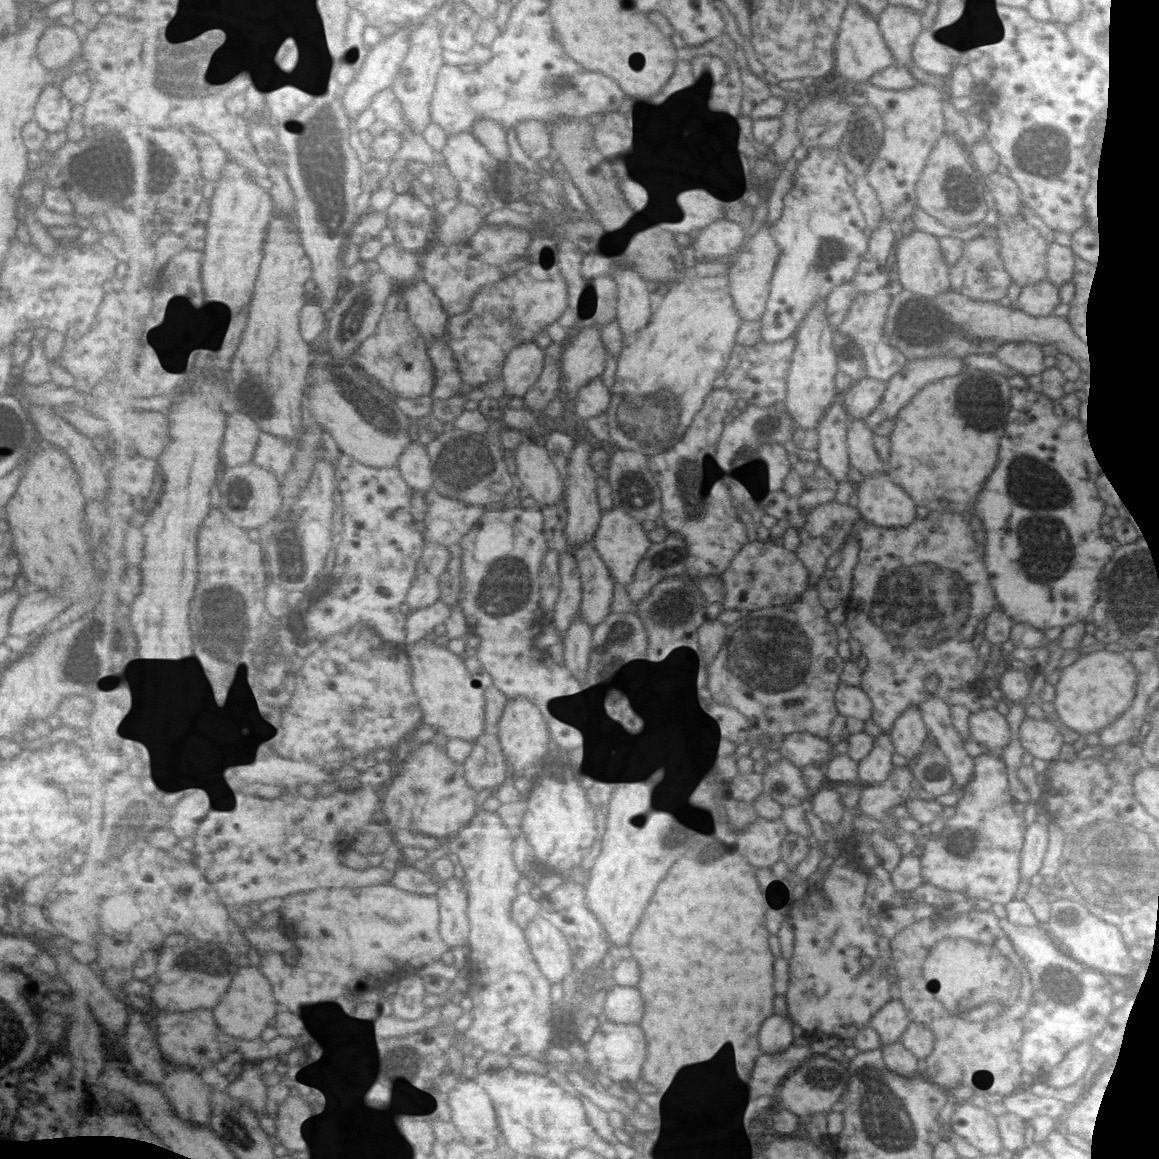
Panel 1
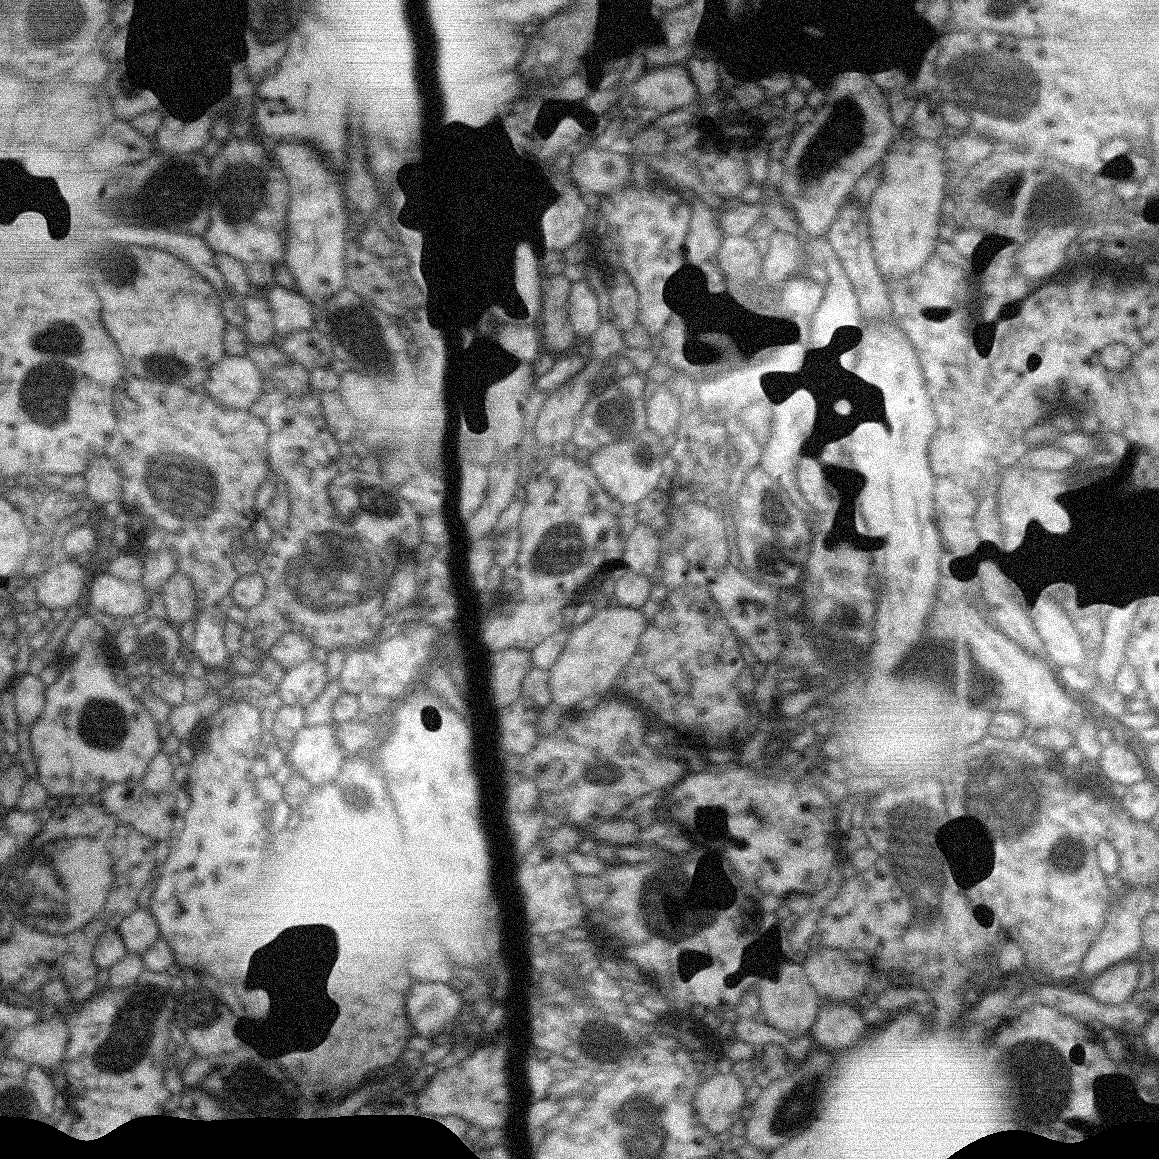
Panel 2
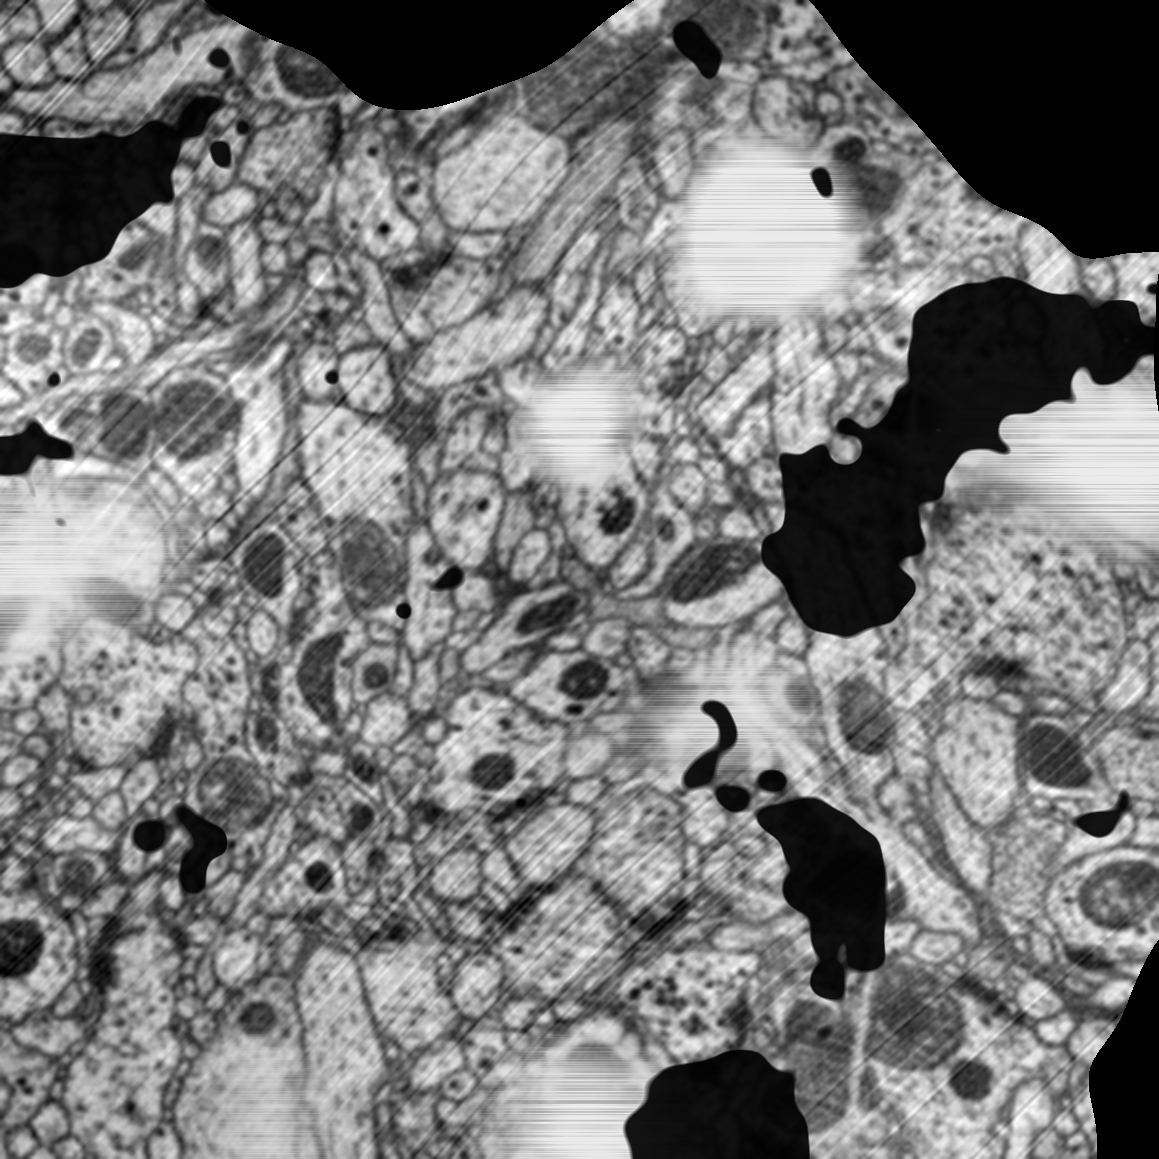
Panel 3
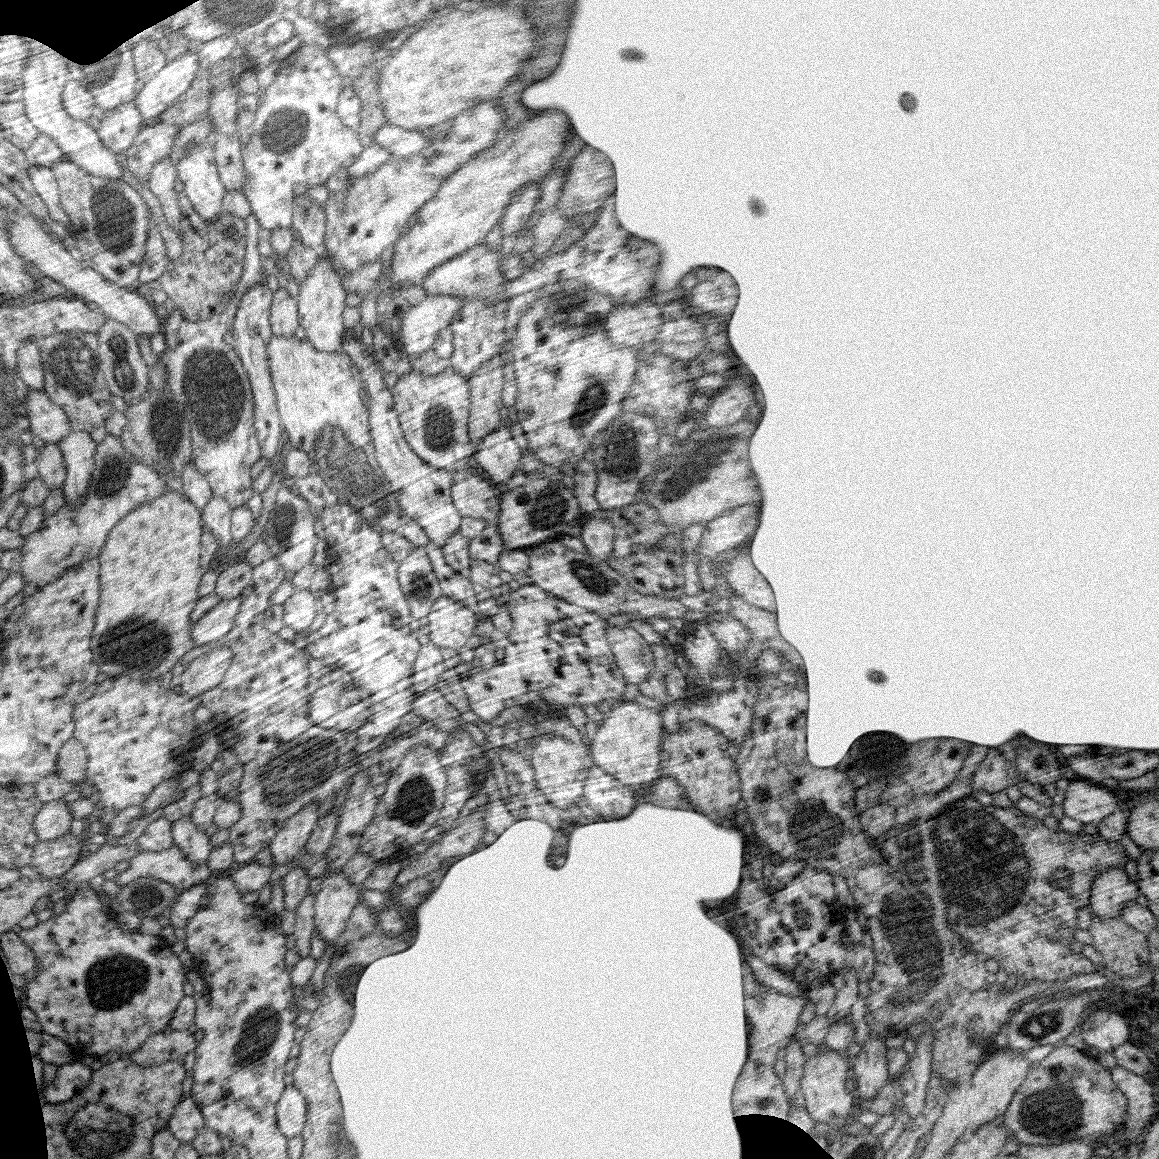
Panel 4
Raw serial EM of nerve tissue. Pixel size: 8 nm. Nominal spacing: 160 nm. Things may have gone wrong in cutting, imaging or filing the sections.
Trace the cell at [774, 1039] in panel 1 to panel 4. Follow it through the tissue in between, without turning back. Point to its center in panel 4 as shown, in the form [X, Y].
[289, 1112]

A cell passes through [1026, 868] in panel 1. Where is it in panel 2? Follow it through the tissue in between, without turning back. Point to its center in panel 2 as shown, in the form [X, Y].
[31, 697]

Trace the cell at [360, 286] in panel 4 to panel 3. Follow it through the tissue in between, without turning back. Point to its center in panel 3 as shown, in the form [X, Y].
[376, 312]

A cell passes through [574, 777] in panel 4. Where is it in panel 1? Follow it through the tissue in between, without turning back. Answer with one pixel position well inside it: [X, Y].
[525, 738]

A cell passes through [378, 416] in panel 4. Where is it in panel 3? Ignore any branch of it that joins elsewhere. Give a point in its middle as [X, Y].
[426, 586]

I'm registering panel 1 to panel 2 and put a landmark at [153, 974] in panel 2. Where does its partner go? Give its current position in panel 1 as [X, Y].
[867, 1047]

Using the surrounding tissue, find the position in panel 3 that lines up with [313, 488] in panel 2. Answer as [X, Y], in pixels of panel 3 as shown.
[219, 714]

